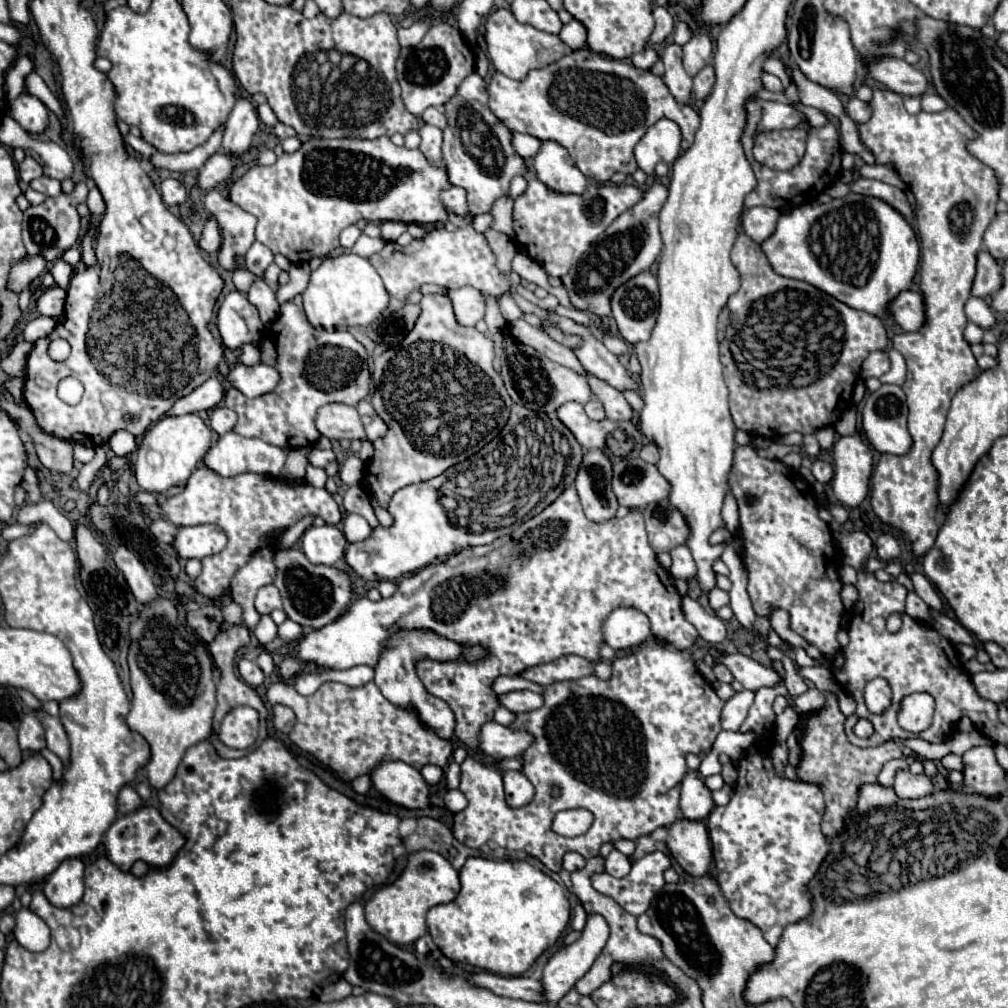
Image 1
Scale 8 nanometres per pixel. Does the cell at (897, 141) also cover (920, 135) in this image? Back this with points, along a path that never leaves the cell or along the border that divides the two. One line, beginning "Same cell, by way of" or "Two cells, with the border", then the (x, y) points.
Same cell, by way of (890, 141), (896, 129)

